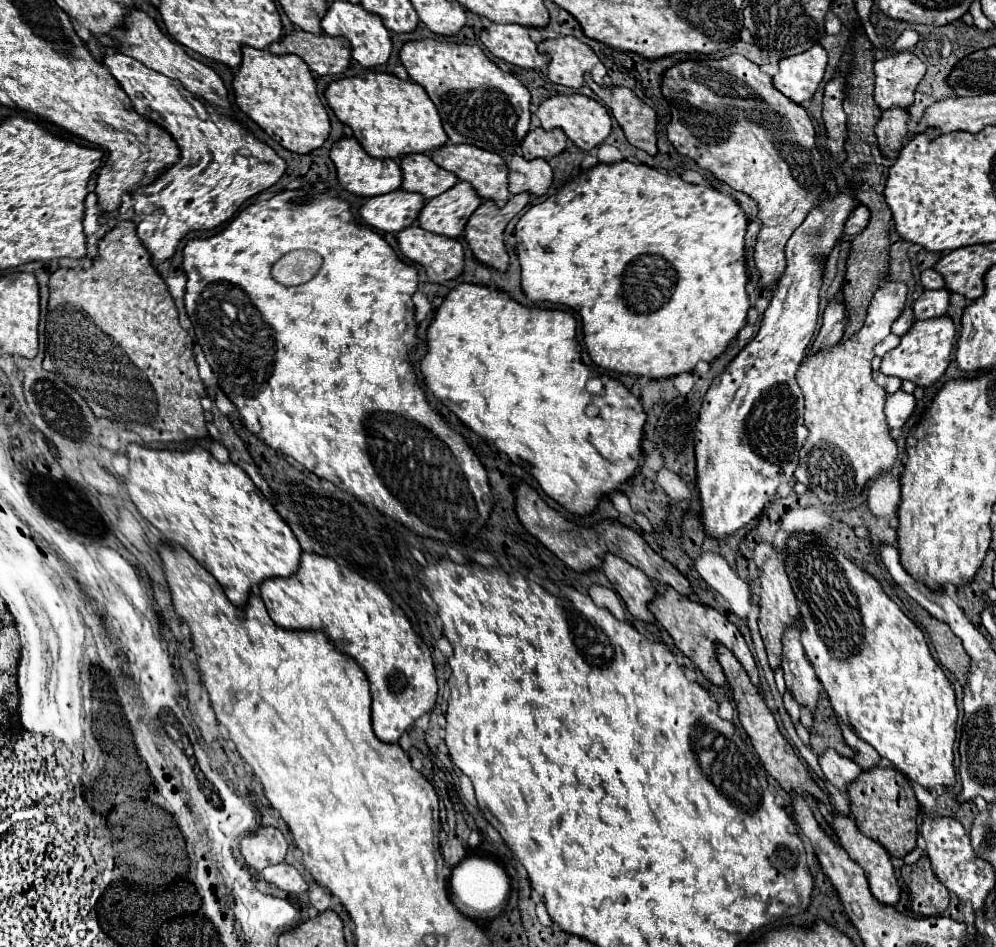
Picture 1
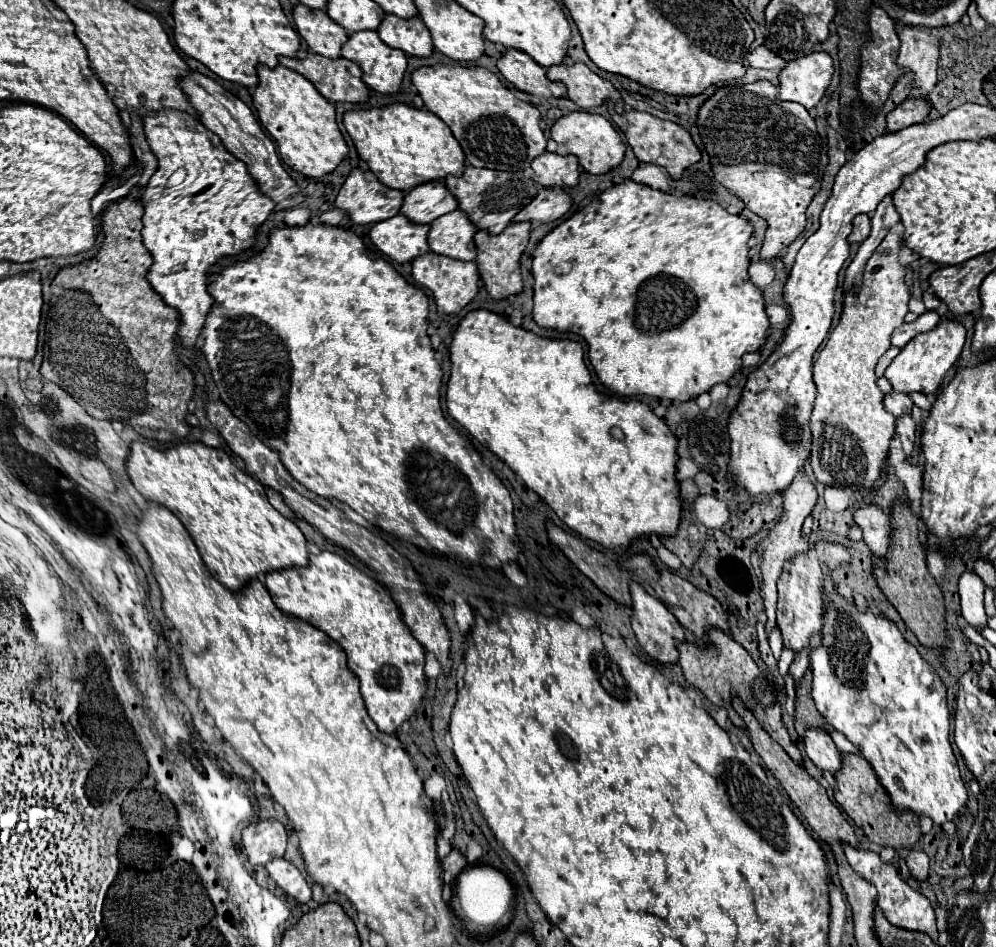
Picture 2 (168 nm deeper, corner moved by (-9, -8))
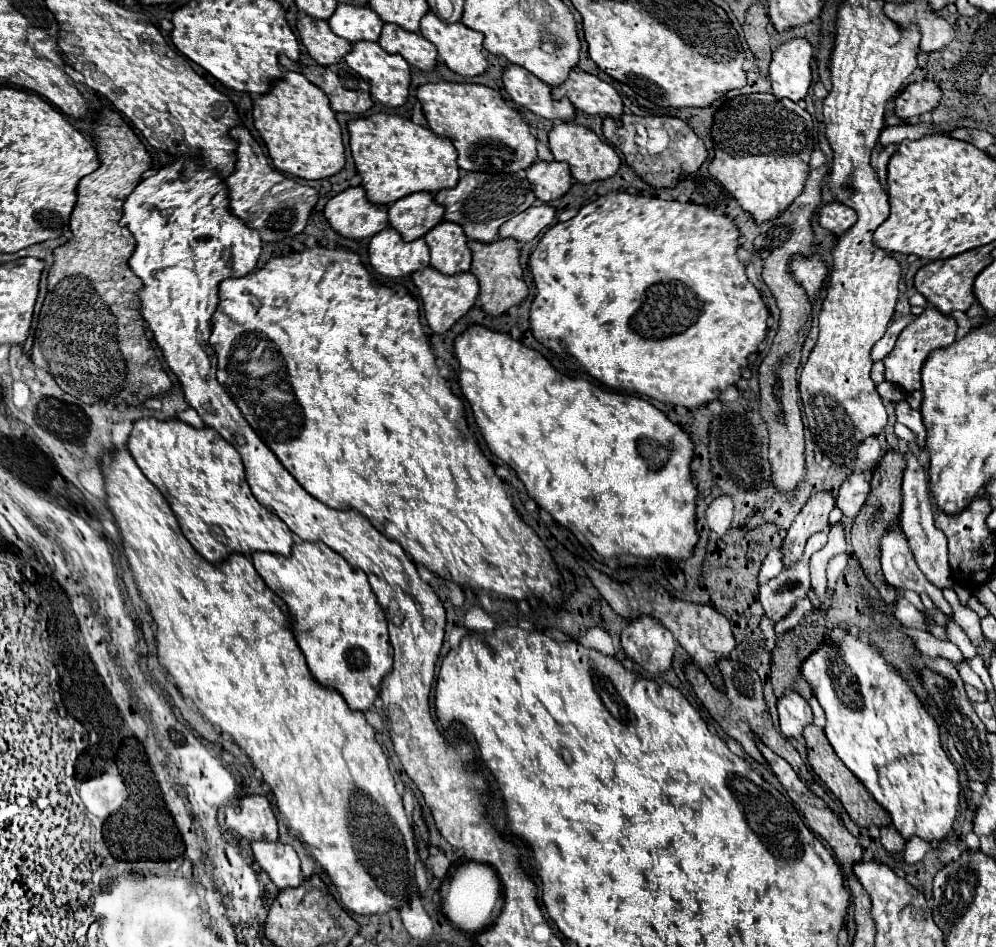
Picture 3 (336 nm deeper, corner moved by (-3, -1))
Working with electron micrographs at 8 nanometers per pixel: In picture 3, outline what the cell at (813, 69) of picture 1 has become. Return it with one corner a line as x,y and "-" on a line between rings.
792,38
780,44
772,52
770,82
776,98
788,98
792,102
802,100
808,94
812,82
812,46
804,38

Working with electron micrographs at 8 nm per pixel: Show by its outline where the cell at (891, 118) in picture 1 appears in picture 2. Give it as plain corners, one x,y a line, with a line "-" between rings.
906,99
894,111
886,115
886,127
890,133
906,129
918,121
926,121
930,105
926,99

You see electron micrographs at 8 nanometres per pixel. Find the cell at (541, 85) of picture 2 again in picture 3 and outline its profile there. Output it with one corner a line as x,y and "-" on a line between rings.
514,64
506,66
504,70
504,88
512,102
518,106
530,110
532,114
546,118
546,120
562,120
562,122
572,122
576,116
576,108
570,104
568,98
554,100
550,88
542,82
536,80
530,72
524,72
524,68
516,68

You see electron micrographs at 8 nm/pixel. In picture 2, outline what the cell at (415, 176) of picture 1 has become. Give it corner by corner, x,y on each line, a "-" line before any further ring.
430,181
408,191
400,211
414,223
432,223
436,217
454,209
458,209
458,199
448,187
442,181

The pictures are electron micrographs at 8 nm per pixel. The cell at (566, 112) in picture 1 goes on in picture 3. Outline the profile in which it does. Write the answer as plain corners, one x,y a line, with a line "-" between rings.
556,124
550,132
550,150
558,162
566,162
570,166
570,174
582,184
612,178
620,168
620,158
616,150
600,140
592,130
578,124

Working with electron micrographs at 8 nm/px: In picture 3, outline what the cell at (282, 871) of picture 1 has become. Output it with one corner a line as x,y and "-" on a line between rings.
252,840
250,846
256,862
278,888
290,888
304,880
300,870
300,858
290,844

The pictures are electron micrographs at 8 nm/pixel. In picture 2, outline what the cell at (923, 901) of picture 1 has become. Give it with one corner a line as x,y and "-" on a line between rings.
910,851
906,855
906,863
910,869
910,875
918,881
930,879
930,857
924,851

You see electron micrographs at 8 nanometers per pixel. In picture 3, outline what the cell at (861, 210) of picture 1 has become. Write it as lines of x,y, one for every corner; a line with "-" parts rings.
832,202
832,204
824,204
818,210
818,224
834,234
846,232
848,228
852,228
852,224
856,222
856,212
840,202

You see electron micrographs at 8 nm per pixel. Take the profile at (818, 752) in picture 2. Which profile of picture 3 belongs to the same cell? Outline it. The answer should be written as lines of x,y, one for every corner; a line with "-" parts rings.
786,690
784,696
778,698
776,708
780,716
780,730
786,738
802,736
804,726
812,722
810,704
794,690

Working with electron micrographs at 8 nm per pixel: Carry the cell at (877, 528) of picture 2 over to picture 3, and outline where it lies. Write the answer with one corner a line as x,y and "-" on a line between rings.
852,472
840,486
836,506
848,516
850,520
856,518
856,512
860,512
864,500
868,498
868,480
862,472

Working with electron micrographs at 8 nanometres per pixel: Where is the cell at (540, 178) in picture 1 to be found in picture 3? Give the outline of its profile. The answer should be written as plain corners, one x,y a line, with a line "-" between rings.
536,204
524,210
520,216
514,216
500,228
500,238
512,238
520,244
534,240
542,228
550,226
556,218
556,210
548,204

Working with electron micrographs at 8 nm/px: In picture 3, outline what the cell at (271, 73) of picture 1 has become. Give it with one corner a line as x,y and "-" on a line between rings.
286,72
284,80
278,80
268,94
254,98
254,126
268,148
274,168
282,174
292,174
304,180
322,180
338,174
344,168
344,144
336,114
332,112
324,92
320,92
320,88
298,72

